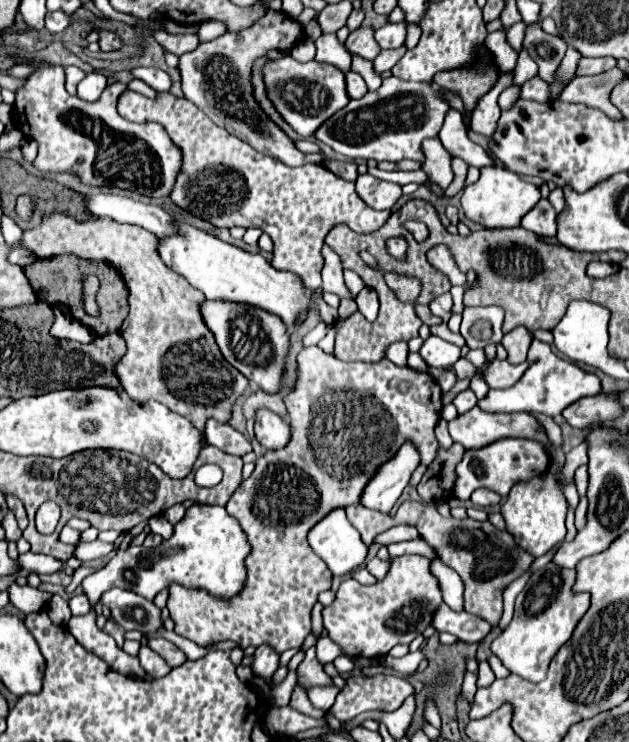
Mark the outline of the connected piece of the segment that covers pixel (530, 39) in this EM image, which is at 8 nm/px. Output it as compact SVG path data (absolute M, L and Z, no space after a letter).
M527 24L525 50L539 64L557 64L563 58L567 44L559 36L543 32L539 24Z

